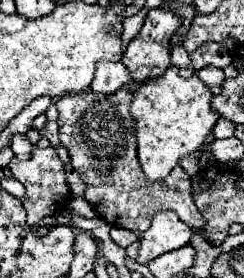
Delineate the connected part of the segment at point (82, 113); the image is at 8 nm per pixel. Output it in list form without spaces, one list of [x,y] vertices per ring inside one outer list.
[[[119,89],[111,97],[83,91],[77,95],[63,95],[57,99],[59,111],[59,139],[67,147],[73,169],[85,183],[85,199],[95,207],[101,219],[109,225],[129,231],[147,231],[155,213],[171,209],[189,227],[203,231],[205,219],[193,203],[191,179],[177,165],[163,181],[149,181],[137,161],[137,141],[133,133],[133,119],[129,113],[133,95]]]

